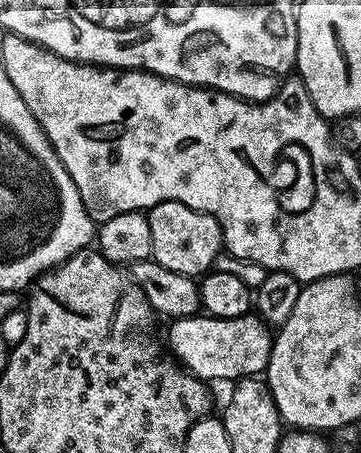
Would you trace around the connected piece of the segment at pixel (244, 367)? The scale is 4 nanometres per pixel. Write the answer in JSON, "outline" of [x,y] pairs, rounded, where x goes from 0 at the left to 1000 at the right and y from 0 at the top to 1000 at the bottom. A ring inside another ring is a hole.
{"outline":[[[551,689],[526,702],[479,704],[468,720],[460,737],[471,753],[468,779],[529,826],[582,848],[623,834],[668,839],[723,828],[759,757],[751,722],[704,689],[651,702],[584,702]]]}

